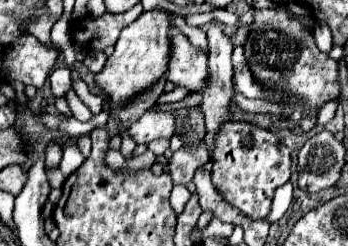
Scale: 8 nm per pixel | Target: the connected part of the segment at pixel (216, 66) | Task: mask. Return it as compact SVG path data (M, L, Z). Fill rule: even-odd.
M217 27L207 29L207 39L209 39L209 87L203 91L205 99L201 105L201 111L205 113L205 125L207 125L207 135L205 143L211 153L213 149L213 135L219 131L221 123L229 119L229 103L231 103L231 77L233 77L233 67L231 67L231 39Z

